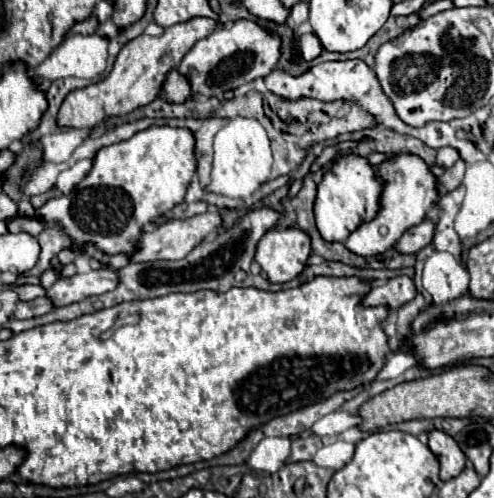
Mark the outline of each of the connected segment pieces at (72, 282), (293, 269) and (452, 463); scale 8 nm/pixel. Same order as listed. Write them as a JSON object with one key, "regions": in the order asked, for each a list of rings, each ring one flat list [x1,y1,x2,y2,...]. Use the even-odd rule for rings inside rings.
{"regions":[[[97,269,83,275,73,275,69,279,59,279,47,289,47,297,53,299,57,307,83,301,93,295,103,295,119,285,119,273,115,269]],[[299,227,269,229,257,245,255,261,271,283,295,279,311,255,311,237]],[[429,431,429,449,441,463,441,481,449,481,463,471,467,457,459,449,457,441,445,431]]]}

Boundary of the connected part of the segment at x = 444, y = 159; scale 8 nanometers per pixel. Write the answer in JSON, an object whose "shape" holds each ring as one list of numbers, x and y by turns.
{"shape":[[443,147,443,149,439,149,439,153,437,153,437,165,445,167,445,169,453,167,457,159,459,159,459,151,455,151,453,147]]}

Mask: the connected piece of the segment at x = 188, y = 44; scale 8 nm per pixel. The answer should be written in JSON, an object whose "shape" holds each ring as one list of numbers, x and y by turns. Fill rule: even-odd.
{"shape":[[191,17,189,21,177,23,169,27,161,37,149,37,141,35,133,41,129,41,117,55,117,61,113,65,113,71,99,83,75,89,67,95,59,109,59,125,65,127,77,127,77,129,89,129,93,131,103,119,113,115,127,115,129,111,151,103,159,97,161,85,167,77,167,73,175,67,179,67,183,55,203,37,207,37,211,31,221,27,223,23,209,17]]}

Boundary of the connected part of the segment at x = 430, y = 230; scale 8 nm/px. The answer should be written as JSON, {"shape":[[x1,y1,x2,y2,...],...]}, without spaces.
{"shape":[[425,219,421,225,415,225,409,231,405,231,403,237,397,241,395,249,399,253,417,253,423,247,431,245,433,233,435,233,435,223,431,219]]}

